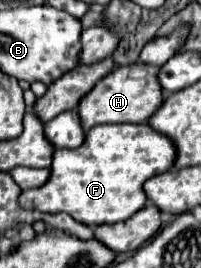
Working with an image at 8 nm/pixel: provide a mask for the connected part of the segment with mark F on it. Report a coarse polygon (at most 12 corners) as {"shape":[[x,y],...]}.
{"shape":[[146,123],[96,125],[56,149],[28,211],[82,225],[144,207],[144,181],[172,167],[172,141]]}

